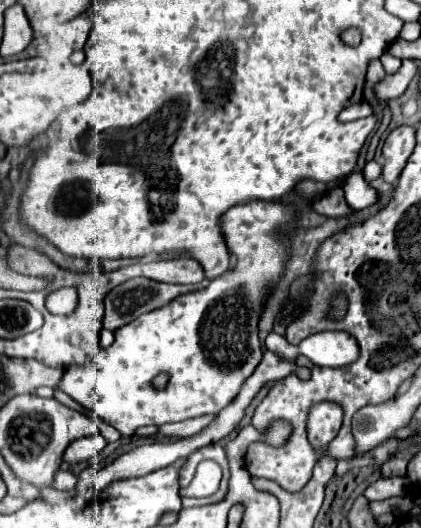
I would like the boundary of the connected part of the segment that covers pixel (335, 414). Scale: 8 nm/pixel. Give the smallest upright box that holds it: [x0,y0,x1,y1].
[308,402,344,448]

